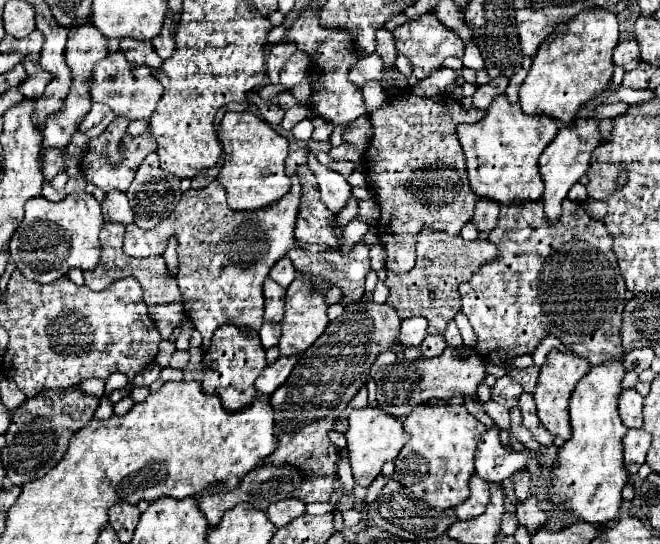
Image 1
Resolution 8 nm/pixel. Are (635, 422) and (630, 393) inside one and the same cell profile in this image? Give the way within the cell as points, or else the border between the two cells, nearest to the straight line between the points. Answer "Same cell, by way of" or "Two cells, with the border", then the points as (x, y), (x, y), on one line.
Same cell, by way of (630, 420)

